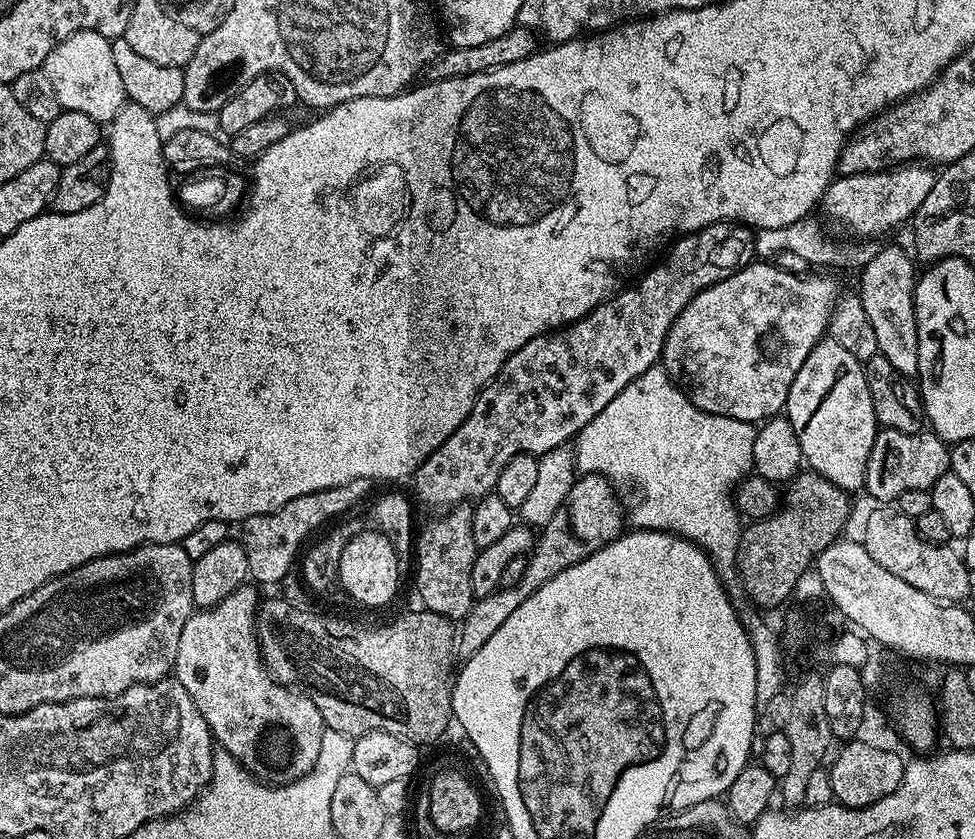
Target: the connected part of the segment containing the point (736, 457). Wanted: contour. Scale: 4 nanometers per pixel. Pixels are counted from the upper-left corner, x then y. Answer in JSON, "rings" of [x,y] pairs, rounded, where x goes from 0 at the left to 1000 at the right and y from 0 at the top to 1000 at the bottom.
{"rings":[[[679,436],[654,446],[630,476],[601,503],[589,524],[591,561],[619,567],[642,592],[642,620],[649,631],[662,634],[688,634],[721,653],[734,685],[744,697],[757,690],[755,666],[763,622],[755,607],[755,579],[772,559],[772,529],[776,509],[748,496],[733,496],[712,484],[703,464]]]}

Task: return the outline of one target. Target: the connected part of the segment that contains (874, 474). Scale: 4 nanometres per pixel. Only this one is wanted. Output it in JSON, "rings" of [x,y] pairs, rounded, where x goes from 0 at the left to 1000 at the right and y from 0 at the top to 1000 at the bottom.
{"rings":[[[903,510],[892,536],[886,582],[898,598],[918,598],[929,584],[955,584],[958,574],[974,560],[973,530],[955,513],[925,517],[925,513]]]}

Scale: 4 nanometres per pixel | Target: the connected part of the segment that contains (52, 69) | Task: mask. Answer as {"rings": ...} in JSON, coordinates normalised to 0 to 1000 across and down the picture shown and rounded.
{"rings":[[[77,38],[68,50],[64,50],[47,69],[44,86],[51,99],[55,101],[55,112],[59,112],[59,122],[67,133],[79,133],[80,136],[92,136],[101,145],[114,145],[121,136],[121,131],[127,128],[129,116],[125,103],[125,92],[121,88],[121,79],[117,79],[117,60],[115,48],[99,38]]]}

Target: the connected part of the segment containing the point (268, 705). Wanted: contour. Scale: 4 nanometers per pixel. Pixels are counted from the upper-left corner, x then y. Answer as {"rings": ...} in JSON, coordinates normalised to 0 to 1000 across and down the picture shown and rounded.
{"rings":[[[251,698],[240,703],[218,725],[198,728],[187,746],[187,762],[183,764],[183,779],[178,808],[195,827],[199,841],[211,856],[218,883],[229,895],[235,896],[257,925],[270,934],[296,934],[313,925],[326,908],[326,894],[330,892],[330,875],[334,870],[326,841],[318,837],[311,824],[298,825],[288,812],[279,809],[267,785],[267,768],[263,764],[263,727],[269,719],[264,702]]]}

